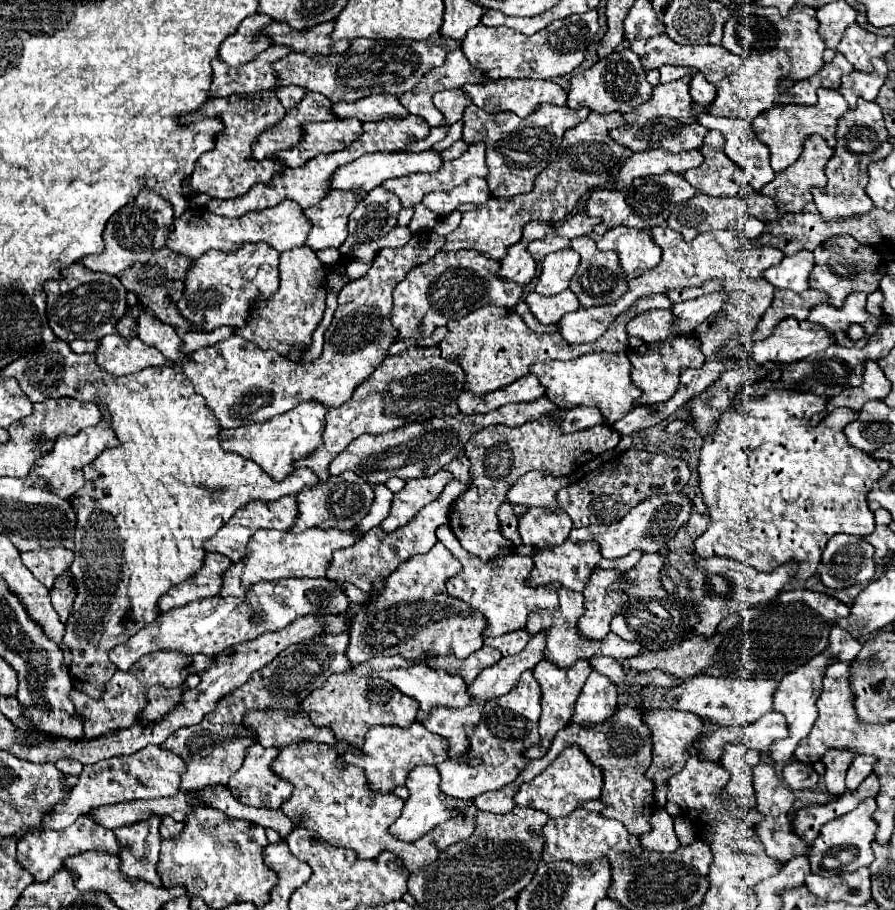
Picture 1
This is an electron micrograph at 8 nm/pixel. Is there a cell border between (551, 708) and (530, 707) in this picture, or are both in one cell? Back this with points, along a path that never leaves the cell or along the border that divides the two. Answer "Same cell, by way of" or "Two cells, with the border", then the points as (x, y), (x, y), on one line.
Two cells, with the border (527, 747), (535, 745), (535, 742), (539, 742), (538, 721), (541, 713), (541, 691), (540, 684), (536, 681), (533, 670)

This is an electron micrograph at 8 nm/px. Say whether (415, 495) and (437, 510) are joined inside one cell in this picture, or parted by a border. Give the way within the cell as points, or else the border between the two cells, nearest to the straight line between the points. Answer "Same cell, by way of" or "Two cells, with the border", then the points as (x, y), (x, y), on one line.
Two cells, with the border (381, 526), (382, 529), (391, 533), (409, 524), (423, 508), (426, 508), (426, 505), (438, 500), (444, 487), (454, 479)

